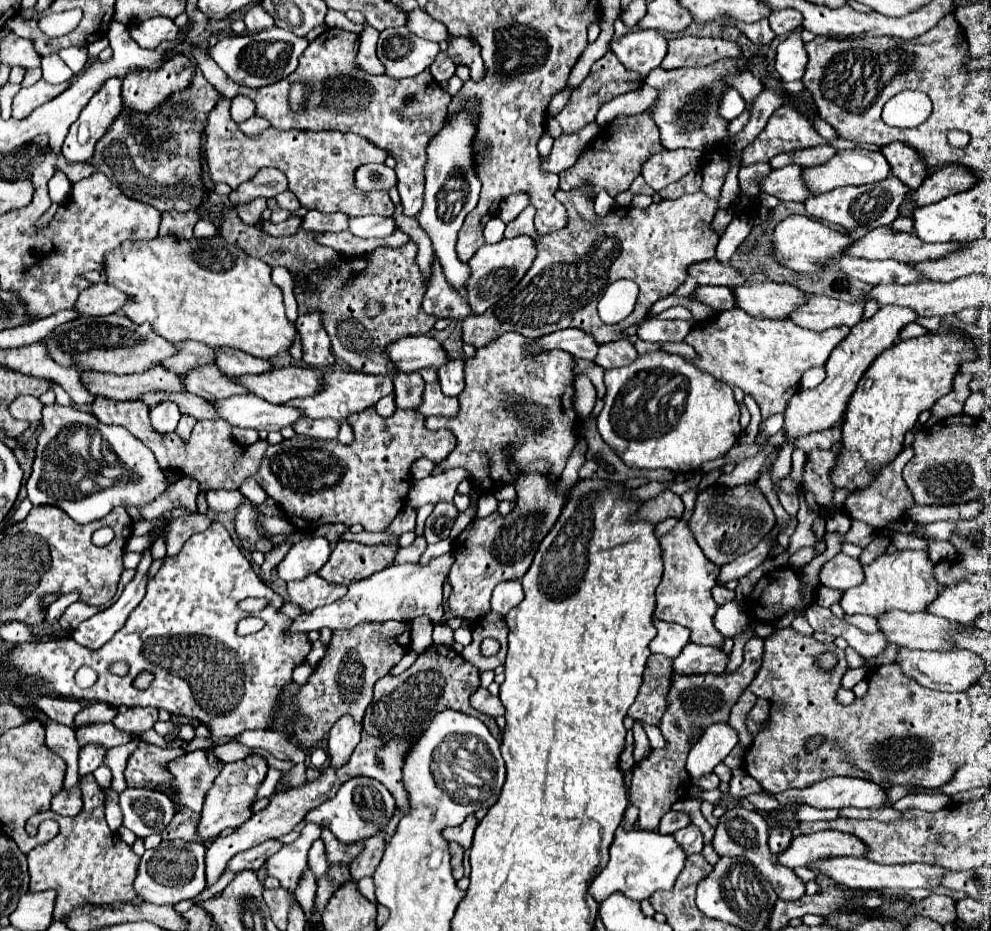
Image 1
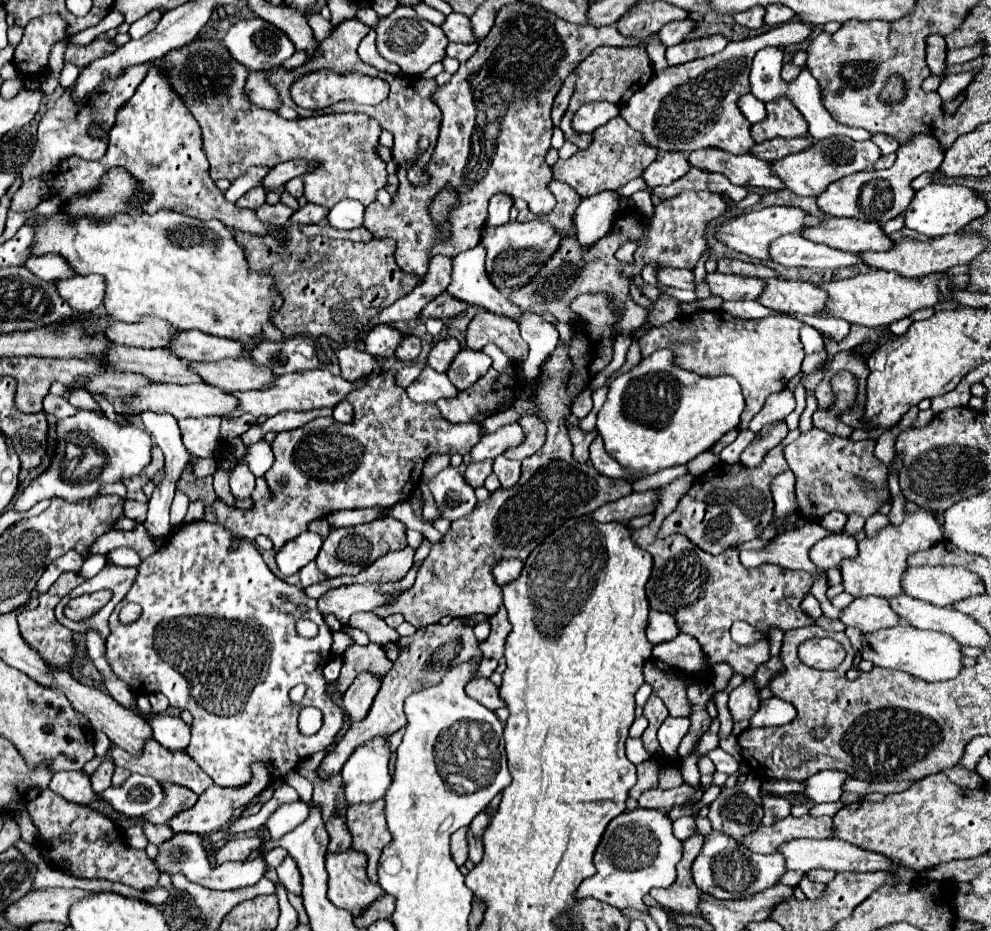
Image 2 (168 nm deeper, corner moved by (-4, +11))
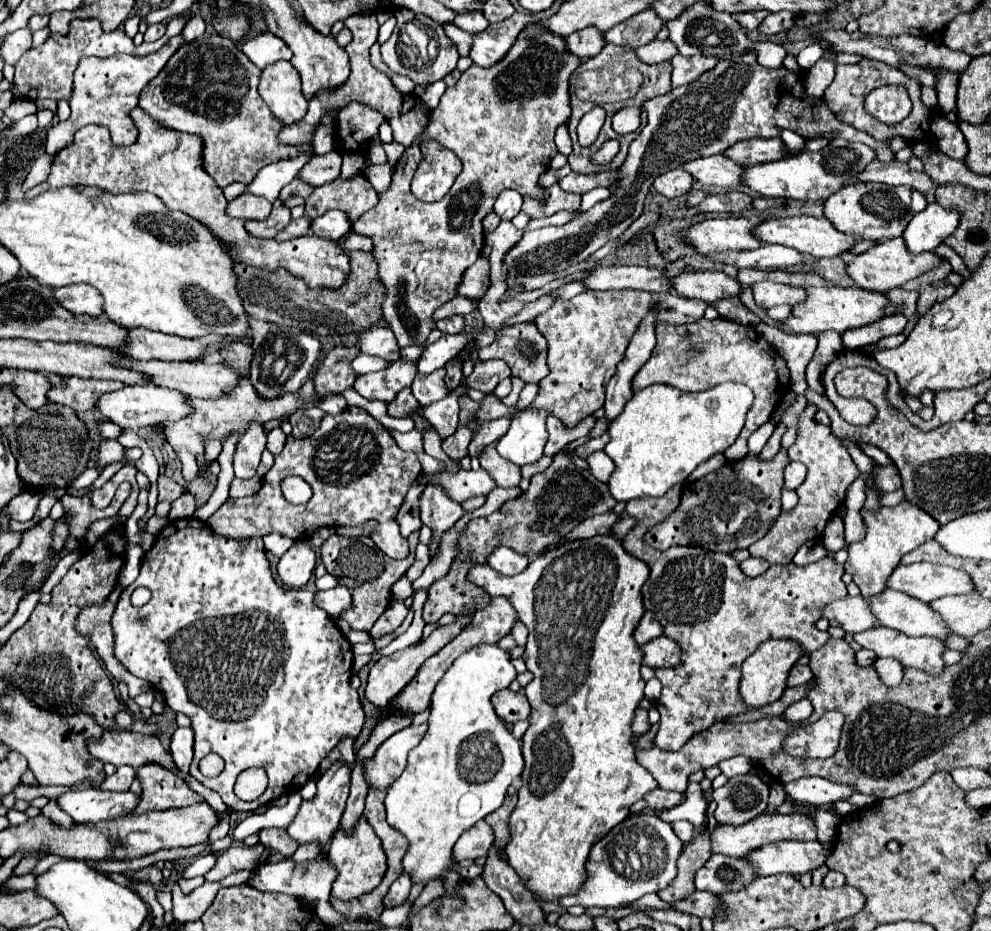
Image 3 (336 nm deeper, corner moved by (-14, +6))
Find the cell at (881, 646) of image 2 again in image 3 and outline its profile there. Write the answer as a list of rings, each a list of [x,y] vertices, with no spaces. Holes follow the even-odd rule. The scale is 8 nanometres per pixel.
[[[877,625],[875,629],[855,633],[853,639],[863,649],[875,651],[877,657],[895,657],[895,659],[899,659],[903,667],[917,667],[917,669],[923,669],[923,671],[929,671],[929,673],[941,673],[943,667],[945,667],[945,663],[941,659],[943,651],[945,651],[945,645],[937,637],[909,637],[905,633],[899,633],[897,629]]]

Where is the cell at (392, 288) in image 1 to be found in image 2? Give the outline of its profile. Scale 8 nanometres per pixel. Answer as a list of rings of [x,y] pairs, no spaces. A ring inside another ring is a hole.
[[[289,224],[287,240],[279,242],[273,234],[253,236],[247,232],[233,232],[237,244],[245,250],[249,268],[275,276],[275,284],[283,294],[283,306],[273,314],[273,324],[285,334],[293,336],[327,336],[337,344],[355,342],[357,336],[365,338],[369,334],[369,322],[375,318],[385,304],[393,304],[401,296],[409,294],[419,278],[407,274],[395,262],[395,240],[393,238],[373,238],[371,242],[351,242],[333,240],[327,236],[307,238],[301,234],[299,224]],[[381,284],[387,290],[387,298],[379,308],[363,308],[359,296],[369,286]]]

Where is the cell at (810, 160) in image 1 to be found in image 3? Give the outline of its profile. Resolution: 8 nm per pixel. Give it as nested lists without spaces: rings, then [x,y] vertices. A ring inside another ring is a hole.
[[[751,139],[751,141],[739,141],[723,151],[725,157],[735,161],[737,165],[757,165],[767,161],[779,161],[781,157],[787,157],[783,151],[781,139]]]

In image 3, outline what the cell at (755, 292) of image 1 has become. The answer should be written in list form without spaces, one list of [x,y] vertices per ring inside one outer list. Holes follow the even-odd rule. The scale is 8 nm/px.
[[[685,271],[671,279],[671,287],[681,297],[701,299],[707,303],[735,297],[741,291],[739,283],[721,271]]]

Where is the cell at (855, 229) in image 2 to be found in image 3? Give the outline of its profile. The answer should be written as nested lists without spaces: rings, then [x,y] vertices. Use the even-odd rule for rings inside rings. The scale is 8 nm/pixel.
[[[783,217],[783,219],[765,219],[761,221],[755,229],[753,229],[755,237],[765,243],[765,245],[787,245],[803,255],[811,255],[815,259],[819,257],[835,257],[845,253],[853,243],[857,243],[855,237],[847,237],[845,233],[839,233],[831,221],[827,221],[825,217]]]

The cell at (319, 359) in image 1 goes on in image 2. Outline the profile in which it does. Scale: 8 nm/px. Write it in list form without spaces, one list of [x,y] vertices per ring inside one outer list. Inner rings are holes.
[[[341,346],[335,350],[335,356],[341,368],[341,376],[347,380],[357,380],[357,376],[367,376],[377,368],[375,358],[355,346]]]

